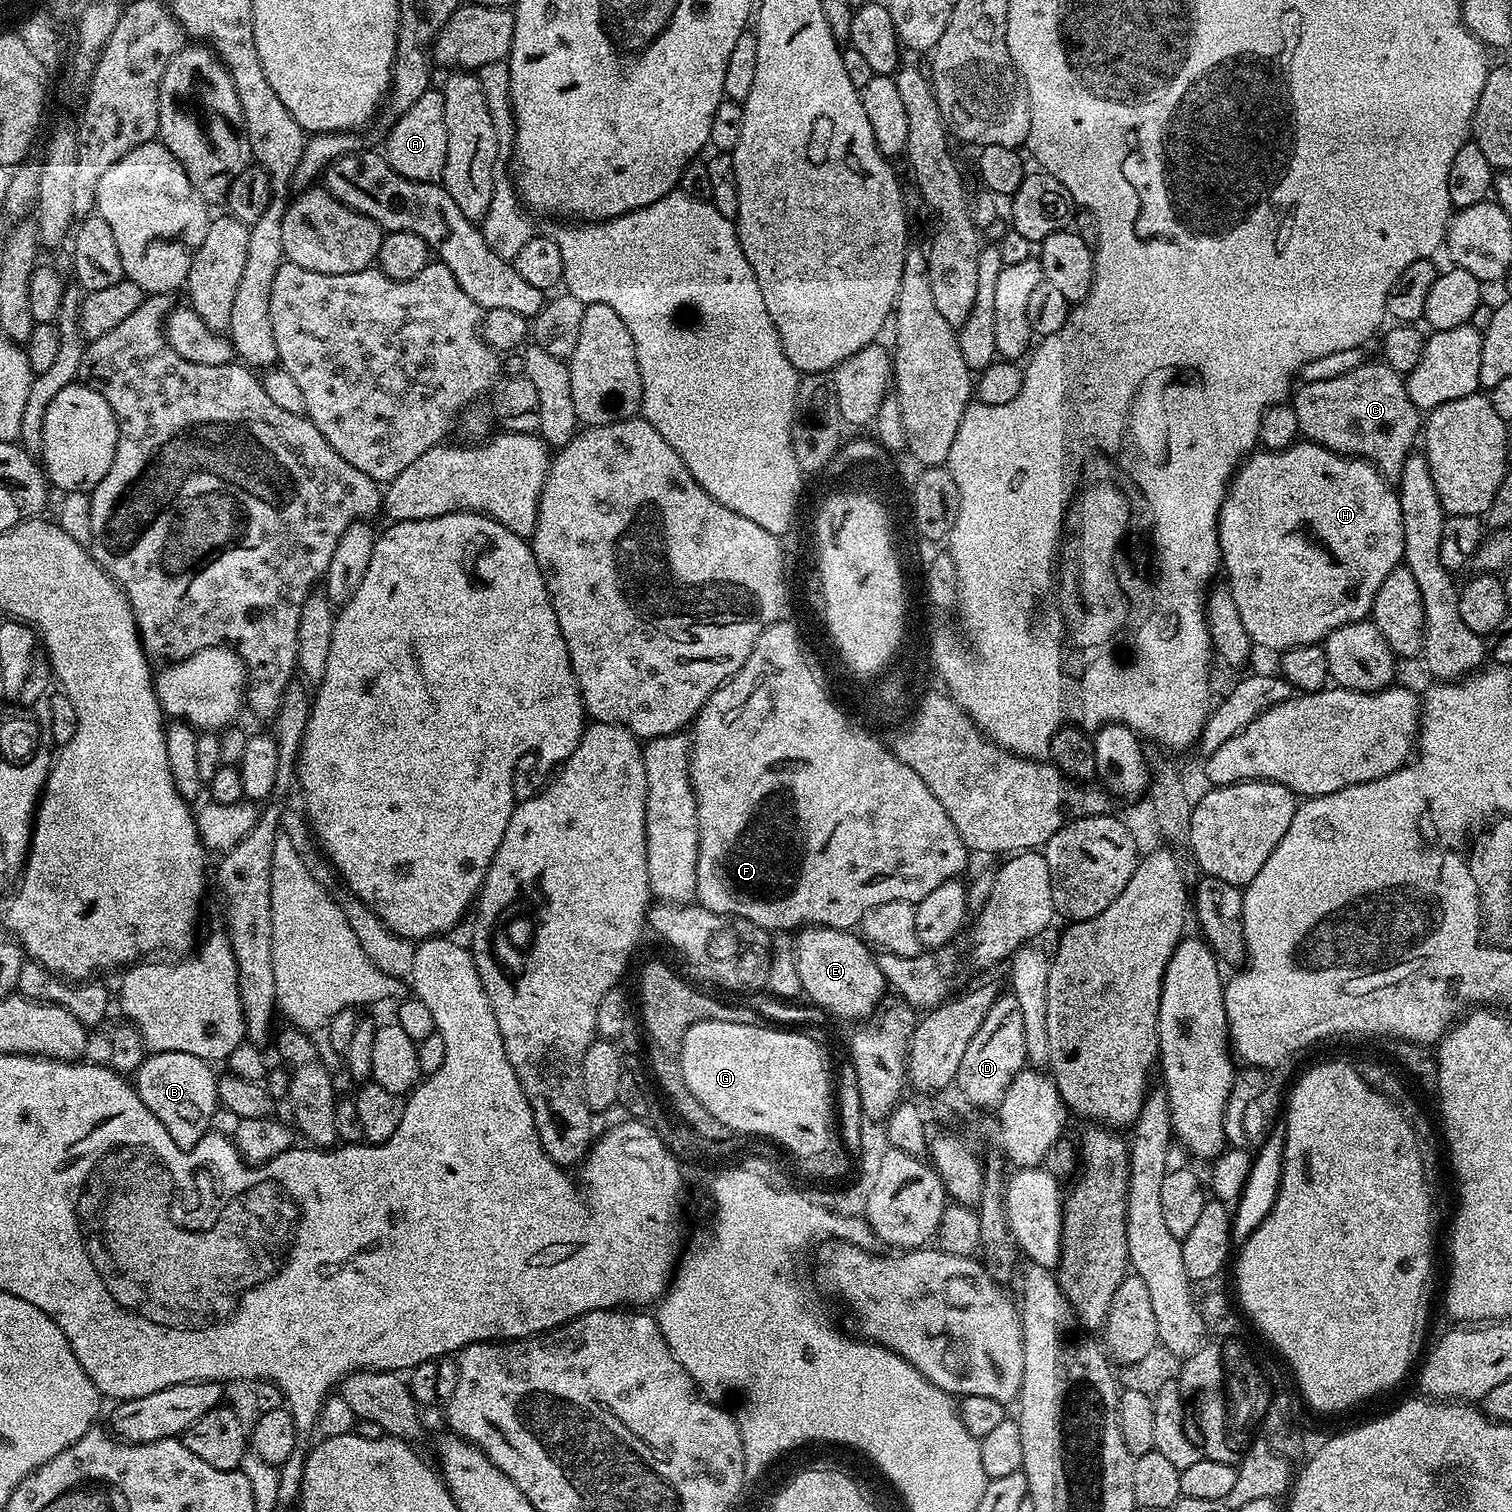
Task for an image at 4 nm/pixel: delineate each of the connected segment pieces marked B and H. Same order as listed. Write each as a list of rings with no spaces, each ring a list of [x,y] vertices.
[[[155,1052],[147,1055],[134,1074],[134,1087],[142,1102],[184,1151],[193,1151],[209,1131],[213,1114],[219,1105],[217,1075],[207,1061],[181,1052]]]
[[[1297,442],[1277,452],[1256,450],[1245,459],[1236,470],[1228,493],[1220,507],[1220,558],[1223,571],[1228,571],[1226,587],[1234,594],[1238,614],[1242,614],[1242,626],[1250,634],[1253,645],[1273,648],[1276,654],[1285,648],[1297,648],[1303,644],[1320,644],[1328,635],[1347,624],[1369,619],[1372,603],[1378,594],[1378,586],[1395,568],[1401,567],[1404,558],[1404,531],[1402,530],[1402,510],[1397,489],[1392,488],[1385,476],[1367,460],[1357,460],[1354,456],[1339,456],[1329,448],[1311,442]]]

